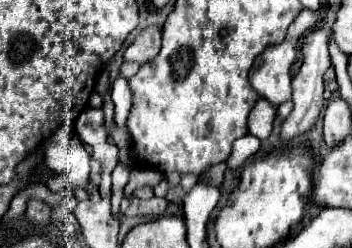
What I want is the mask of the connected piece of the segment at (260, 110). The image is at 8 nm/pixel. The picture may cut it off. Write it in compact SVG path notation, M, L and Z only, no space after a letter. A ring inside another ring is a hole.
M258 100L258 104L254 106L254 110L250 112L250 118L248 118L250 134L254 134L260 140L268 138L272 132L274 118L276 118L276 108L268 106L268 102L264 102L264 100Z

